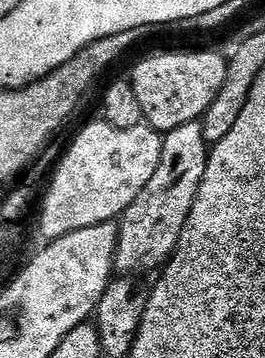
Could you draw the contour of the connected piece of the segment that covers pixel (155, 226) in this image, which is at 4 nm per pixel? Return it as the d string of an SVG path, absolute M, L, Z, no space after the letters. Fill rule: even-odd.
M200 122L179 125L179 129L164 132L163 153L155 174L147 181L143 193L139 193L119 217L115 267L122 276L141 277L144 271L160 272L173 258L191 205L195 205L199 181L203 181L203 173L207 173L210 150Z

